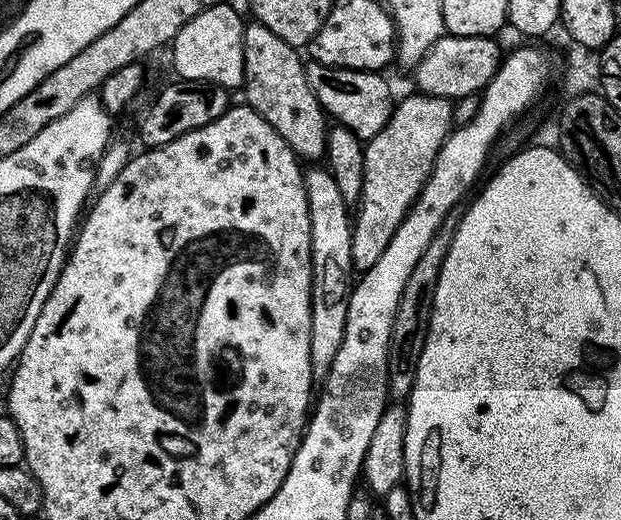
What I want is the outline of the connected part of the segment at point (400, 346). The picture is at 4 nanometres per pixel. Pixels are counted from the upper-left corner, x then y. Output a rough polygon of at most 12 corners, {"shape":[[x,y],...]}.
{"shape":[[448,215],[398,298],[386,354],[388,395],[407,401],[438,274],[460,216]]}

